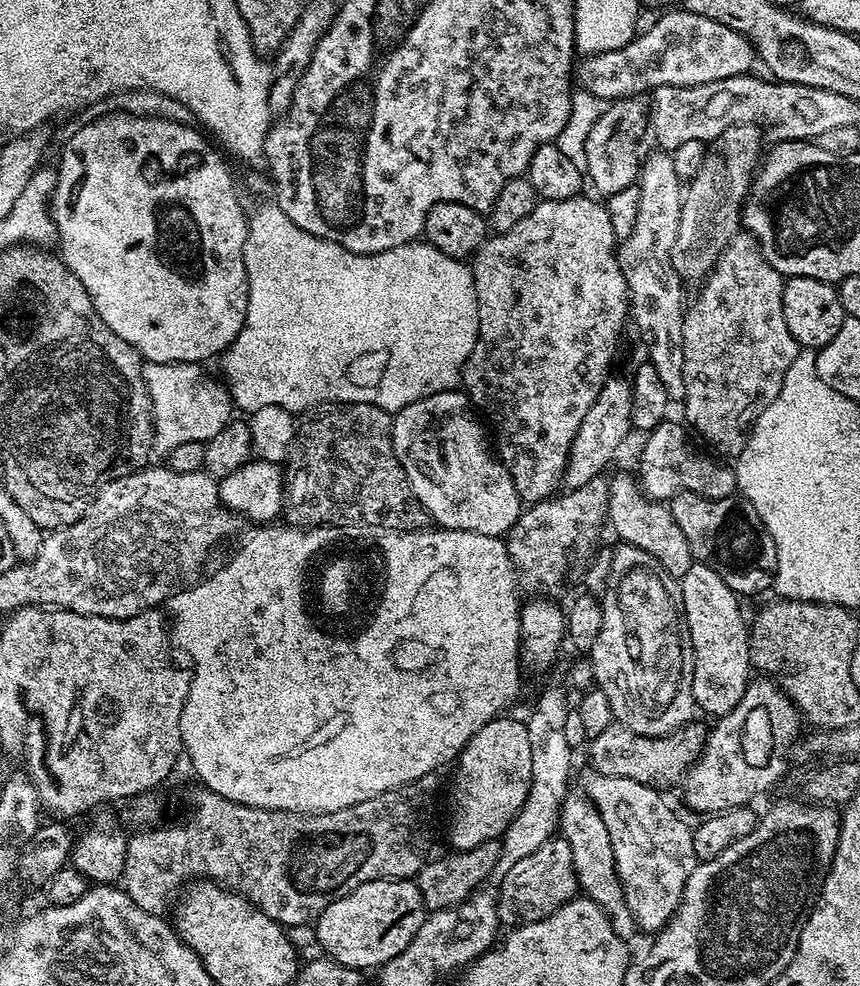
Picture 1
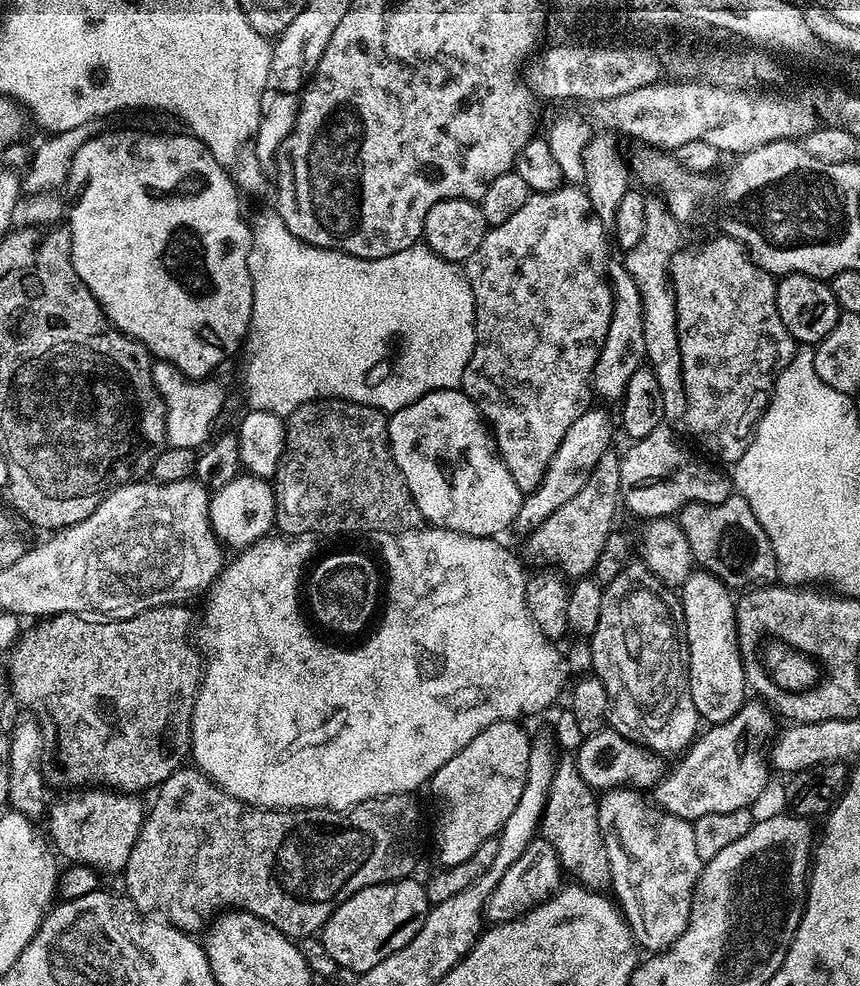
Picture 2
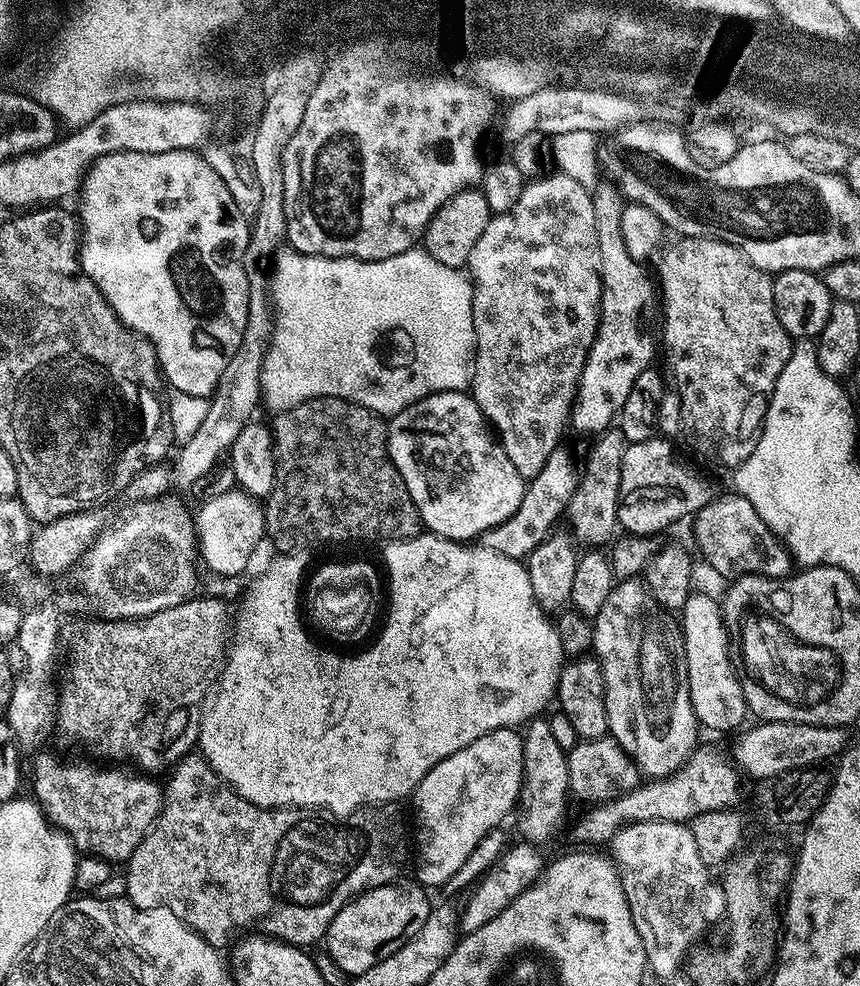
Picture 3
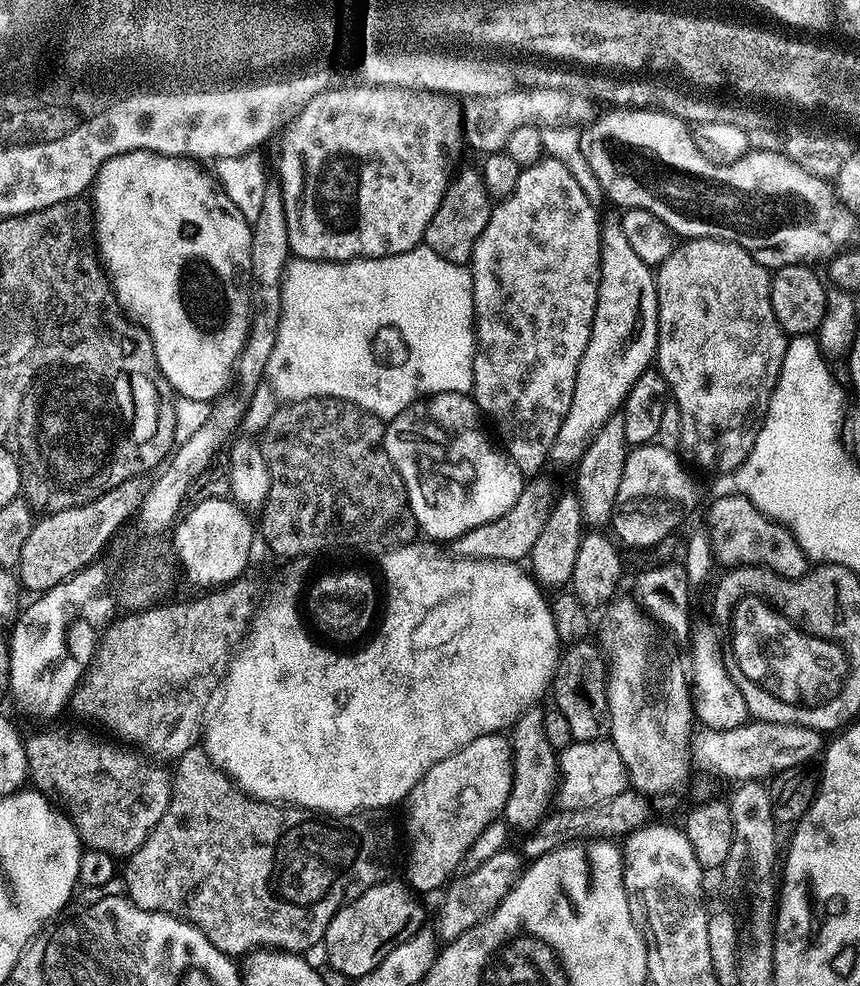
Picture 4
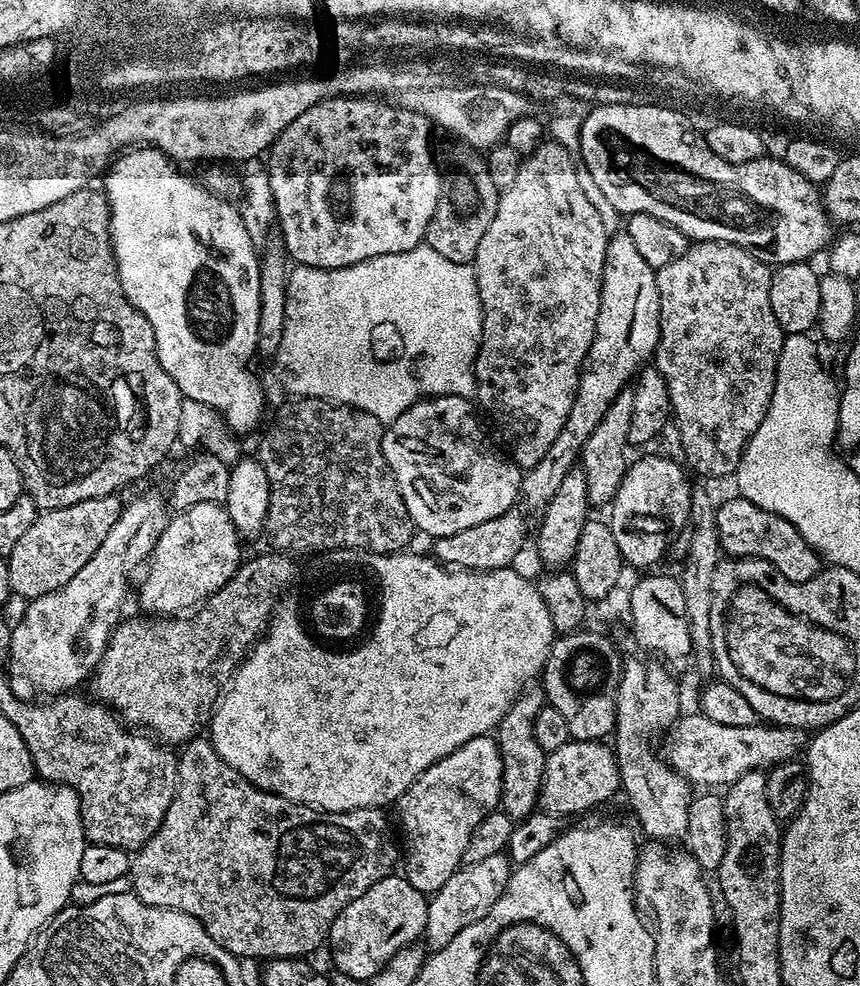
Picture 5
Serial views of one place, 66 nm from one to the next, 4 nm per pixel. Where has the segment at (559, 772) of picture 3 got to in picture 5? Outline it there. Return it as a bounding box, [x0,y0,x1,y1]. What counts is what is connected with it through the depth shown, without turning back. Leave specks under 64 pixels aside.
[494,687,546,822]

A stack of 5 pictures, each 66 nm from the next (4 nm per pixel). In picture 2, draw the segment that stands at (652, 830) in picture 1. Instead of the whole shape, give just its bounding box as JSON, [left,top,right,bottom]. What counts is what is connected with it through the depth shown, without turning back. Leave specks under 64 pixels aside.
[598,788,702,953]

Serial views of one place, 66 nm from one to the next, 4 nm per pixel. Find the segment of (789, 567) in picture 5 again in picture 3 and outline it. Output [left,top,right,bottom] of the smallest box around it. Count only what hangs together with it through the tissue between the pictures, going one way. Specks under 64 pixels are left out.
[691,494,789,580]

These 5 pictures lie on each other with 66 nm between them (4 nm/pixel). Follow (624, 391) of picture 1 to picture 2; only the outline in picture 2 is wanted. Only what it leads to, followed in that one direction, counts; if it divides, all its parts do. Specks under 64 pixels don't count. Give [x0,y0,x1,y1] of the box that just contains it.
[515,406,614,534]

